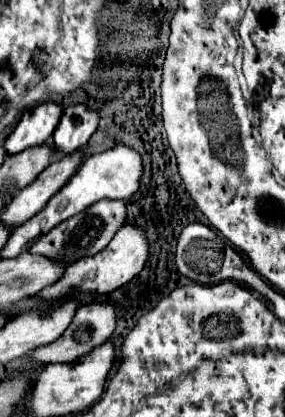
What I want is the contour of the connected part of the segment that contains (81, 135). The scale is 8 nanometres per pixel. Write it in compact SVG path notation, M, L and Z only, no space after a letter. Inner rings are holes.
M72 105L64 109L60 123L52 135L52 149L62 155L70 155L84 147L98 127L98 113L84 105Z

